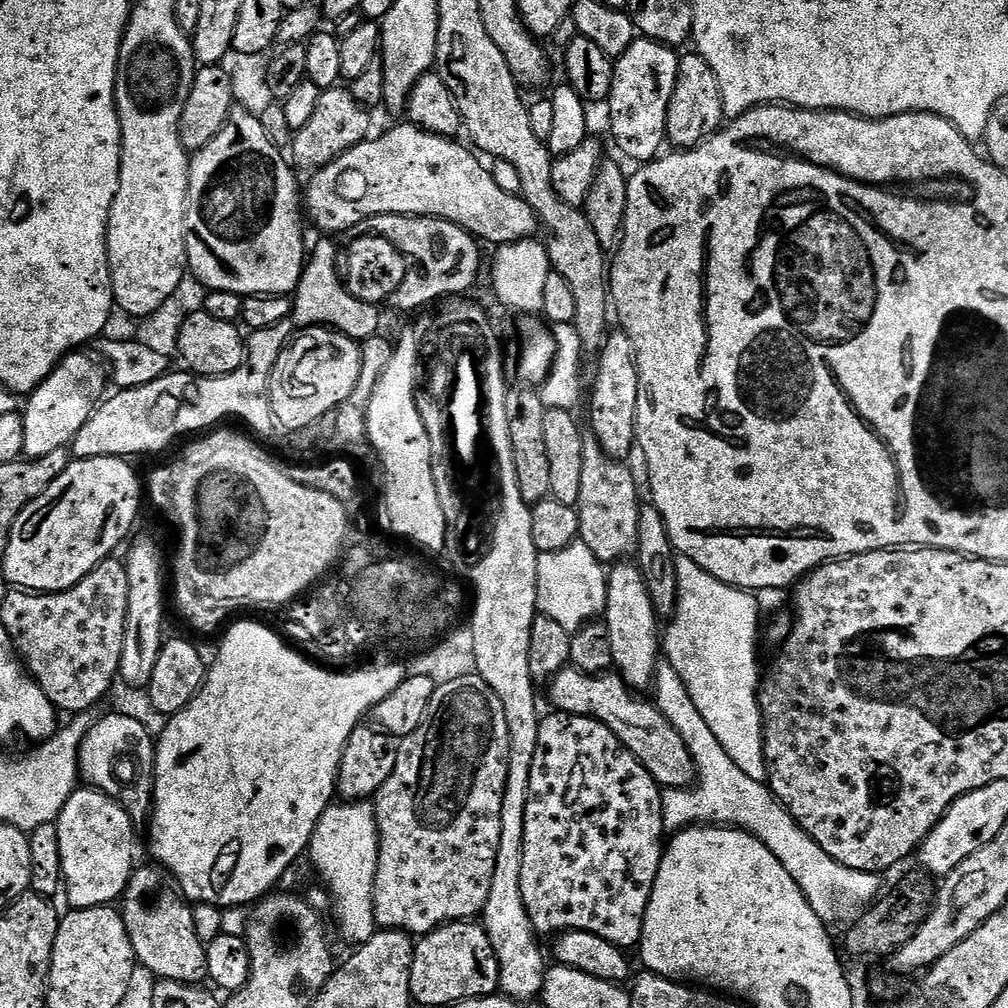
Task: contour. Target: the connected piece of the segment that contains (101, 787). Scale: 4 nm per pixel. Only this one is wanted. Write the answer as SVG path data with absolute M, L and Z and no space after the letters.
M112 712L109 716L101 715L96 724L82 738L80 747L80 778L85 785L91 786L97 792L104 792L120 801L120 805L128 811L128 817L133 825L147 825L152 811L152 782L156 770L156 746L154 736L148 733L148 728L140 720L132 716L123 716L120 712Z

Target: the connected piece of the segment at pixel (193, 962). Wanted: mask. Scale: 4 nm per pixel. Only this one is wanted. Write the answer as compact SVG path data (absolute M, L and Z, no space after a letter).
M137 867L122 897L122 915L126 934L136 949L136 959L153 972L153 977L183 984L203 985L208 980L206 944L196 933L193 905L174 887L174 881L163 868Z

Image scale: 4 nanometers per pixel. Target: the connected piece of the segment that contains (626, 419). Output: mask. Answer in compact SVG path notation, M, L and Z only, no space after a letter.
M623 330L609 331L604 347L598 353L596 381L592 384L592 405L588 412L592 415L591 427L604 449L617 460L627 461L632 448L637 447L636 403L638 402L638 366L634 354L634 342Z

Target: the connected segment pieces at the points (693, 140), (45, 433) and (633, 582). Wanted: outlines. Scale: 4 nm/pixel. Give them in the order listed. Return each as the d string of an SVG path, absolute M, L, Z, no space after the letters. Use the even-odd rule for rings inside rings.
M699 54L680 56L678 78L674 82L674 94L670 94L670 110L666 114L666 140L669 145L680 150L687 150L701 144L716 132L720 131L726 117L722 106L722 90L714 70Z
M69 354L55 370L27 397L22 415L26 426L24 456L41 460L46 454L71 445L72 440L86 426L86 422L105 399L105 365L99 359L91 360L84 354ZM28 406L28 409L27 409Z
M617 562L611 565L608 572L608 601L604 607L602 619L604 625L610 630L610 647L614 649L612 662L615 671L628 684L629 688L633 690L651 689L654 684L658 661L662 656L662 636L659 631L656 633L656 623L658 623L656 608L653 606L650 594L646 590L646 582L639 564L635 562Z

